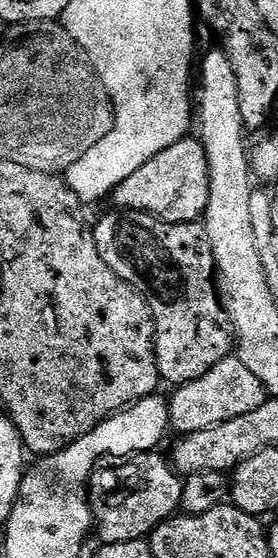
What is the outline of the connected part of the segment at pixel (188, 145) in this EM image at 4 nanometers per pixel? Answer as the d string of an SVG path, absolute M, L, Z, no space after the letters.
M188 135L173 143L173 147L161 151L161 155L149 159L149 163L137 167L129 179L122 181L113 194L114 208L148 213L174 225L189 225L198 222L206 214L209 185L205 147L198 136Z

